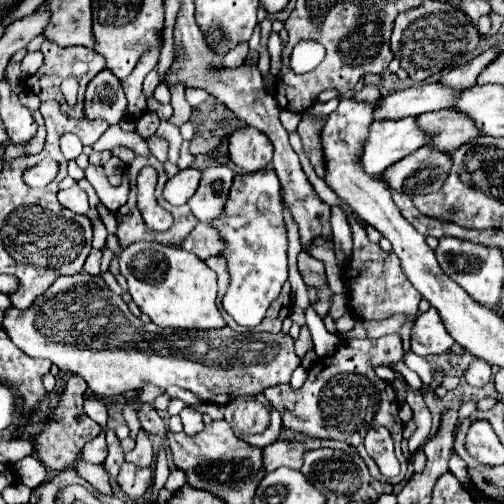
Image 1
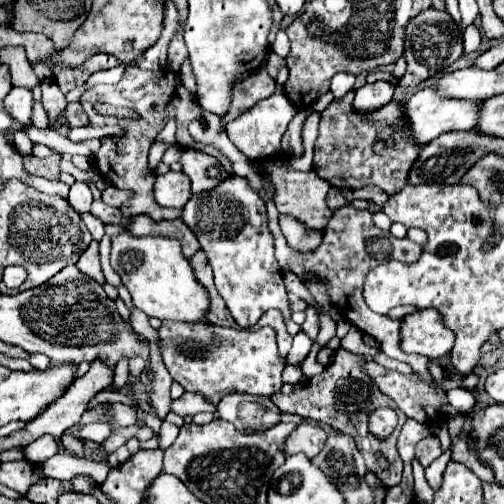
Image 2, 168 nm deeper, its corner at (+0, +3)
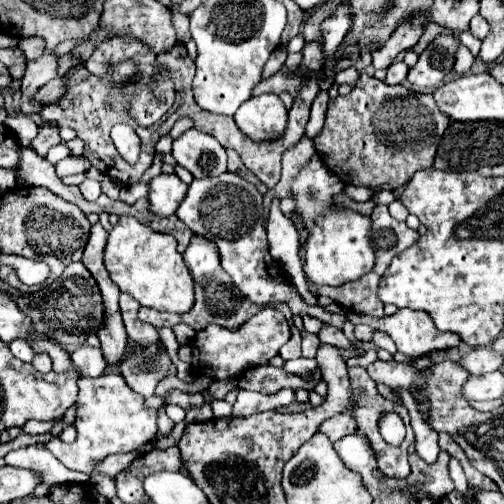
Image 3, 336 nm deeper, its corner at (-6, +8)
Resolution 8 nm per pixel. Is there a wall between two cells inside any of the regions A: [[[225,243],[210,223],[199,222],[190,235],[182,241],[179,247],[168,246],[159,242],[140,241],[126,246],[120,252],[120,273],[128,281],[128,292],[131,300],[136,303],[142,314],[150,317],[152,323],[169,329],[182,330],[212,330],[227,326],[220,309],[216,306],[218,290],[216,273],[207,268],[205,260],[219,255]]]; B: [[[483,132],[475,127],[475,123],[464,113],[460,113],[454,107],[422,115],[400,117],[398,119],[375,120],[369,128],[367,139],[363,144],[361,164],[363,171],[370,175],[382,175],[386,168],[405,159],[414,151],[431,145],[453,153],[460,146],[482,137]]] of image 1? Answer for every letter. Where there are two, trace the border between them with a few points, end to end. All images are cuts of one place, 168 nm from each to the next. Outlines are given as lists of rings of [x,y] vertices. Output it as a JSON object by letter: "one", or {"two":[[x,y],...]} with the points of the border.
{"A":{"two":[[180,245],[192,252],[204,261]]},"B":{"two":[[416,117],[416,122],[433,134],[429,144]]}}

